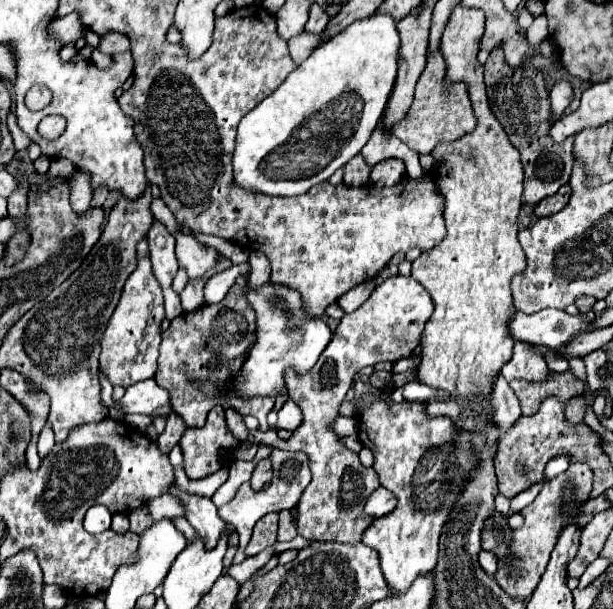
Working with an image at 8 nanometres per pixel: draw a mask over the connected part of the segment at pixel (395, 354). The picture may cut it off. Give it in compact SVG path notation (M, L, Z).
M396 275L380 283L358 311L344 315L318 363L308 373L304 373L304 377L286 373L288 393L304 413L302 425L292 433L288 441L282 441L270 429L264 433L258 429L249 430L242 415L232 408L225 410L228 428L240 442L264 442L284 451L304 451L310 457L312 481L302 493L296 519L298 533L310 543L334 541L356 545L362 541L362 533L376 521L376 517L364 513L364 505L372 489L380 487L378 475L372 469L364 467L356 453L340 445L340 437L330 429L330 425L338 417L338 407L346 399L356 371L380 361L394 363L402 357L408 357L418 347L432 311L434 303L430 293L426 293L426 289L416 279Z

